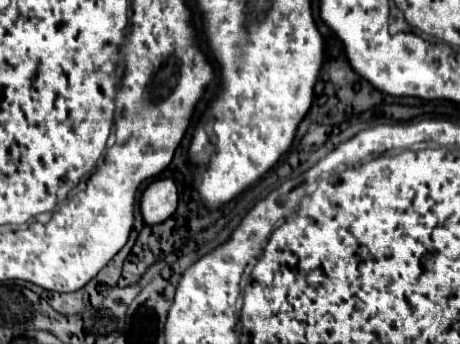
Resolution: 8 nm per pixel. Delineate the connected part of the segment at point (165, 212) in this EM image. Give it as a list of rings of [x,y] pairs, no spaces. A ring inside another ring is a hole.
[[[170,178],[150,182],[140,198],[140,214],[146,224],[160,224],[174,214],[178,206],[178,190]]]

